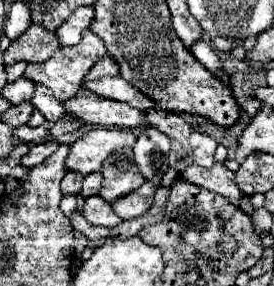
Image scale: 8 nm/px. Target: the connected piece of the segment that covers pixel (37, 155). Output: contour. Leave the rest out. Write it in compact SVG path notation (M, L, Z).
M47 141L47 143L41 143L41 145L31 145L25 159L21 159L21 165L31 169L31 167L39 165L43 159L51 157L51 153L55 153L57 149L59 149L59 143L53 143L53 141Z

